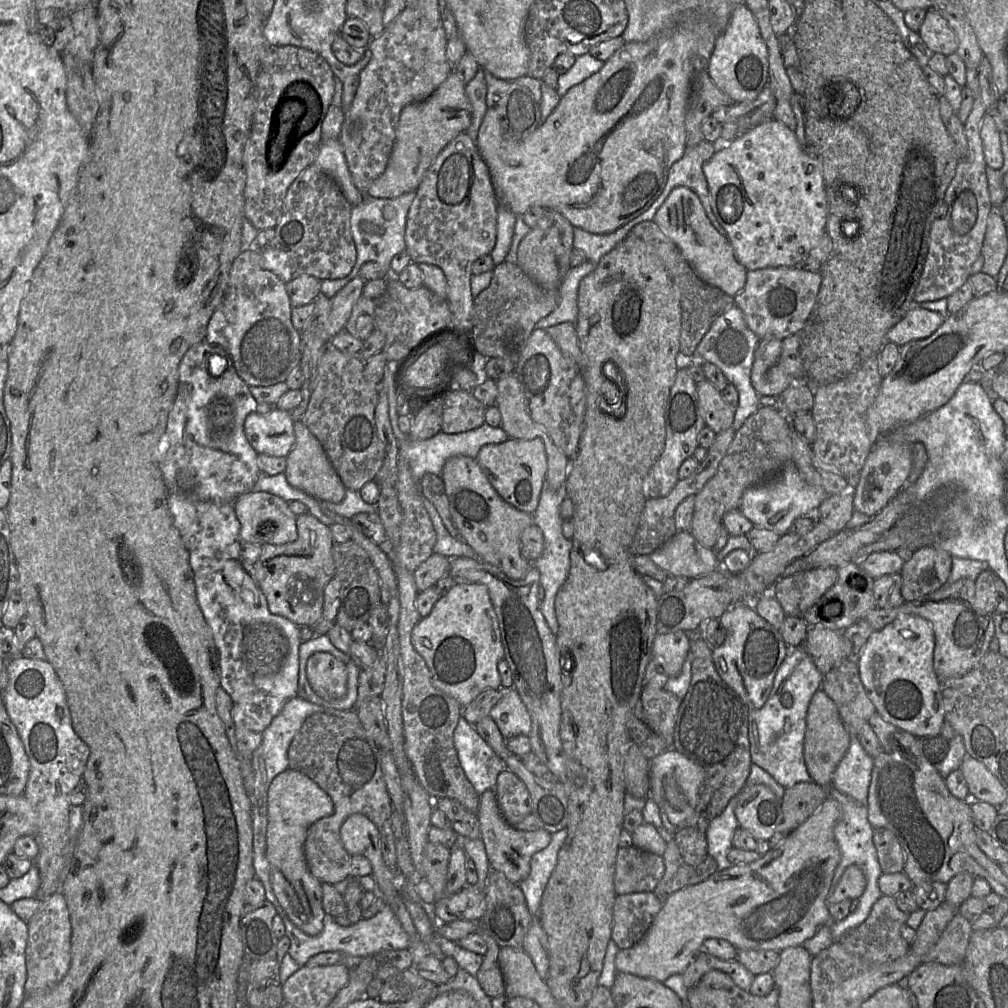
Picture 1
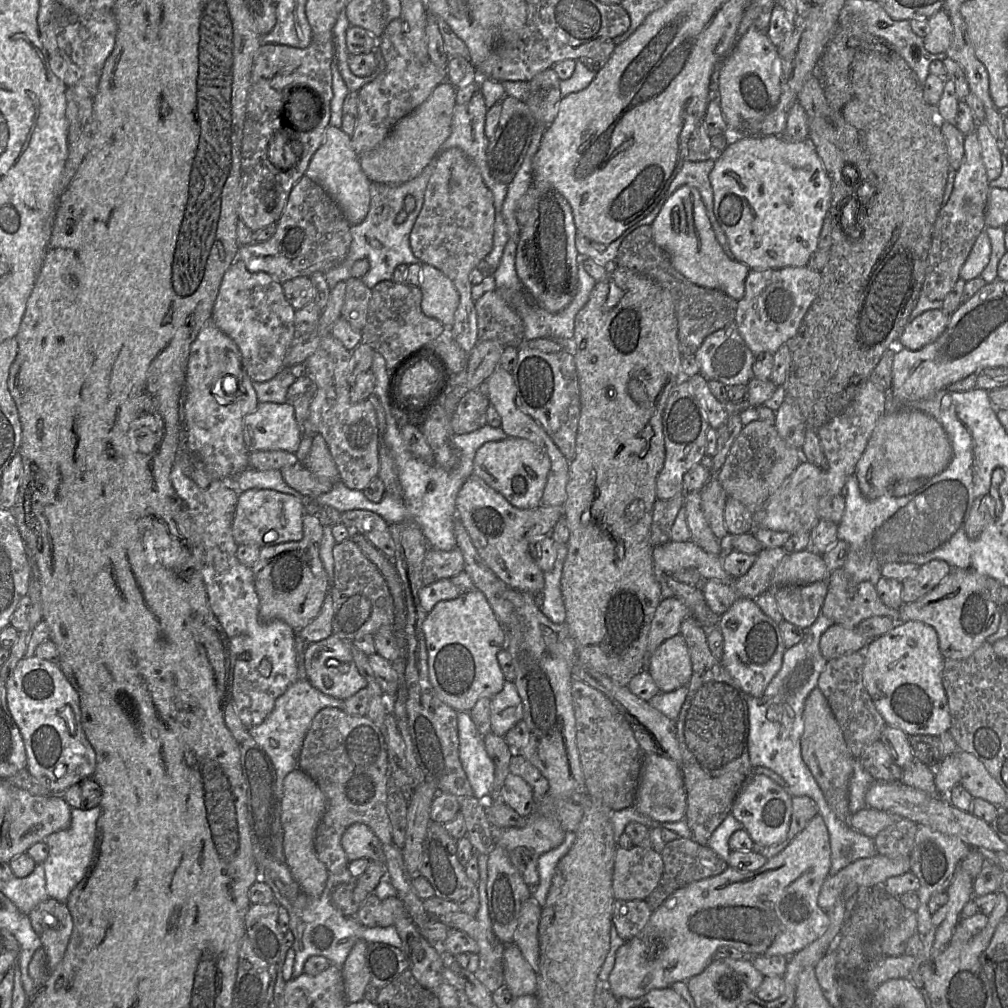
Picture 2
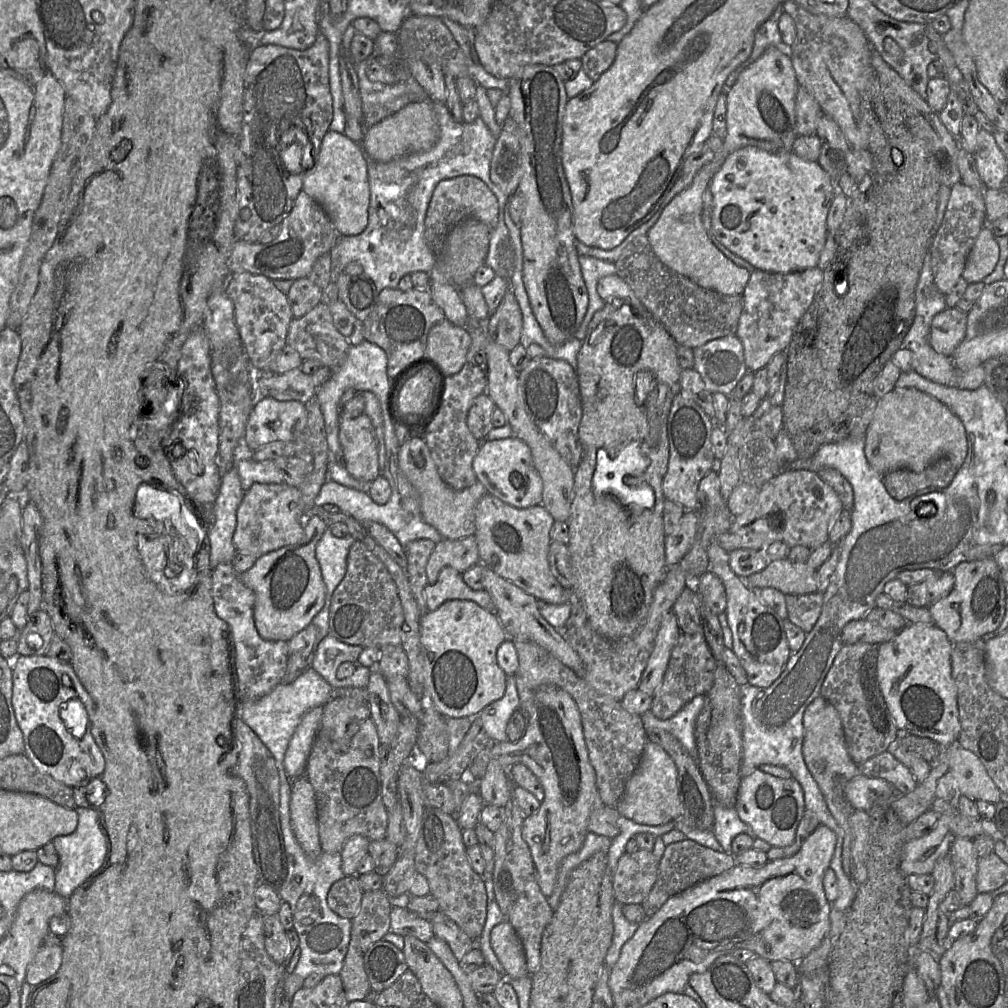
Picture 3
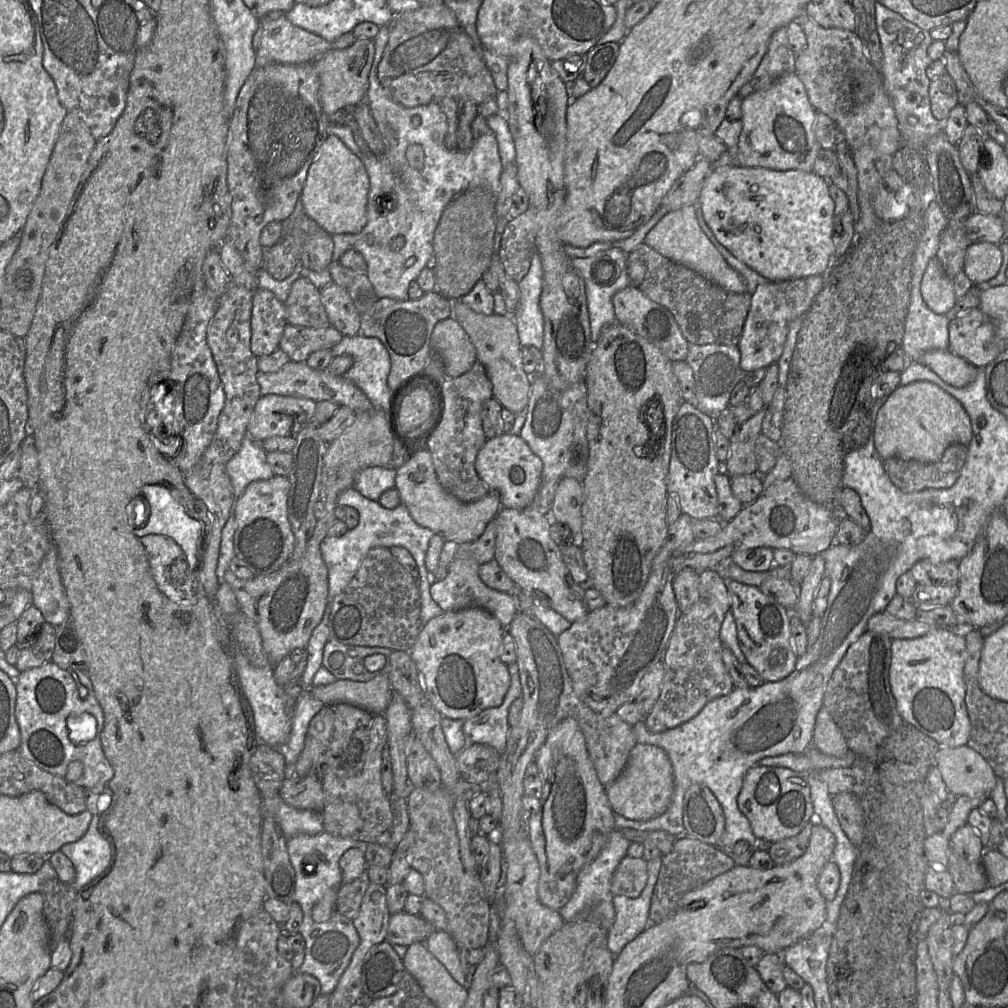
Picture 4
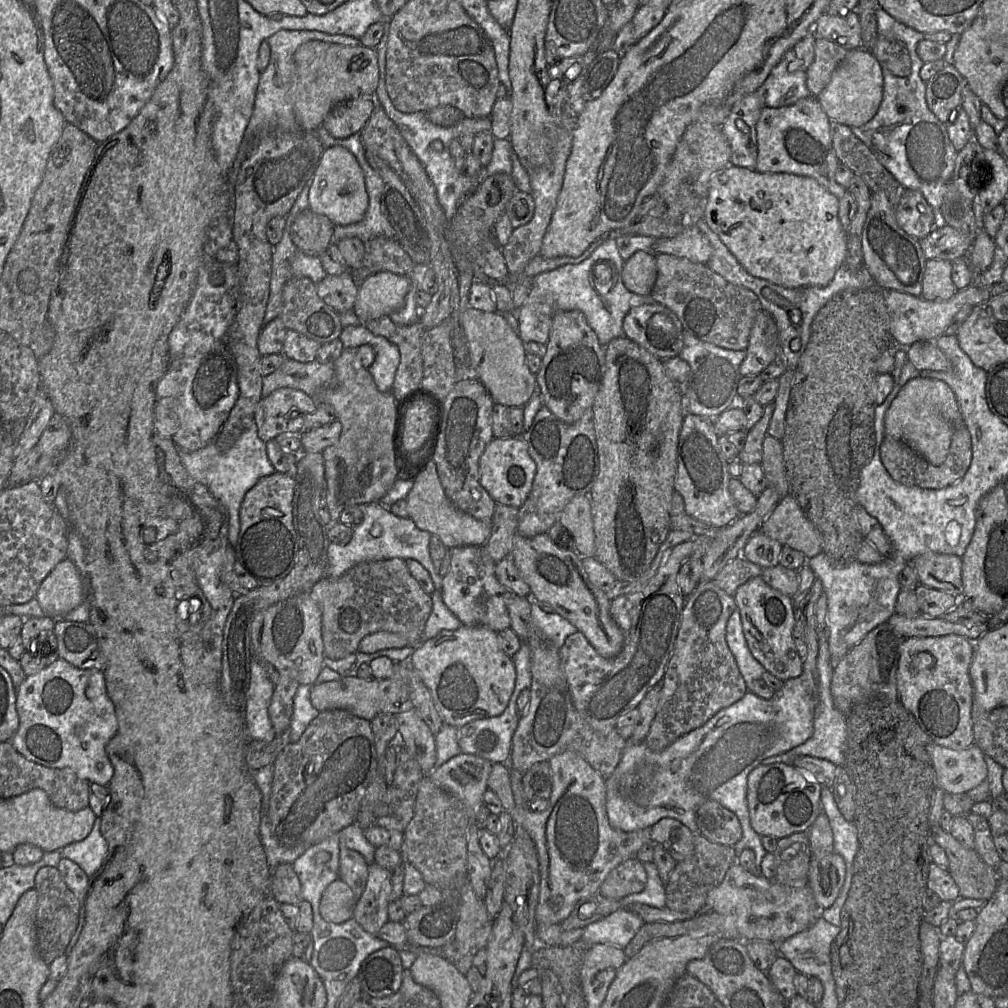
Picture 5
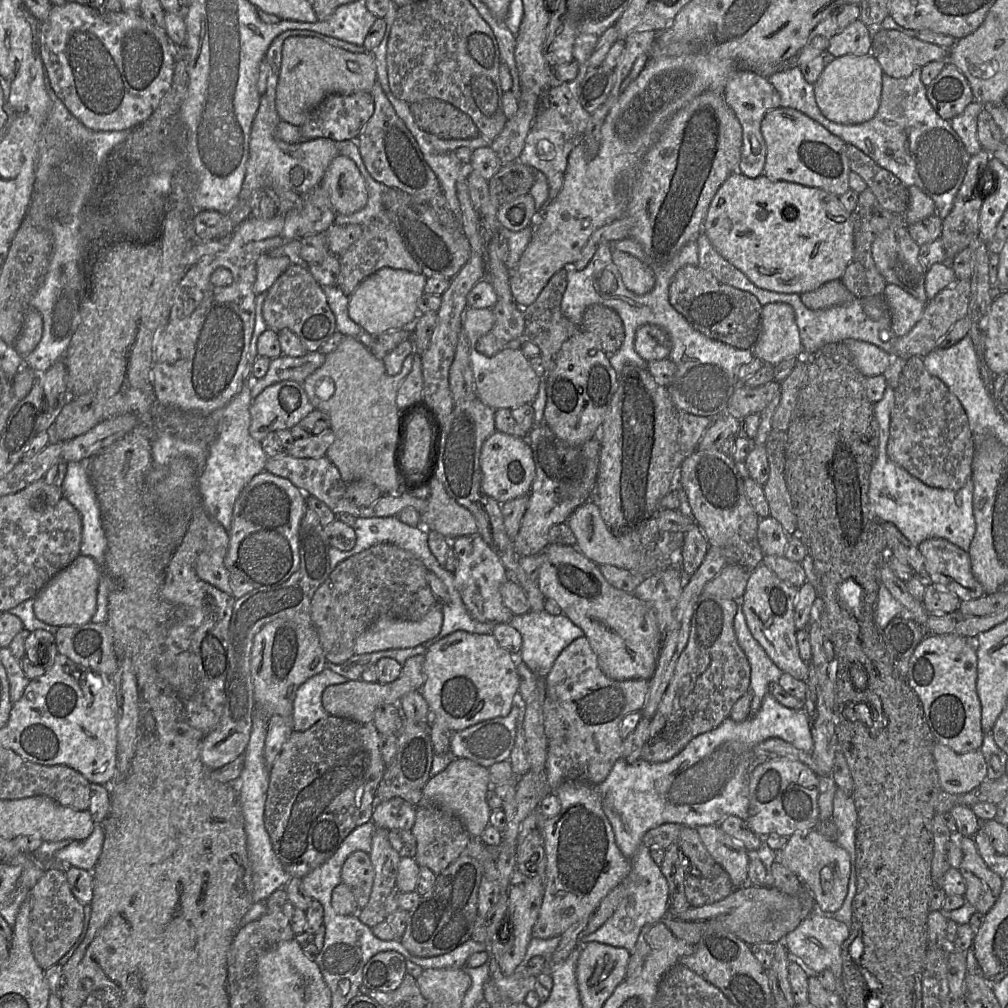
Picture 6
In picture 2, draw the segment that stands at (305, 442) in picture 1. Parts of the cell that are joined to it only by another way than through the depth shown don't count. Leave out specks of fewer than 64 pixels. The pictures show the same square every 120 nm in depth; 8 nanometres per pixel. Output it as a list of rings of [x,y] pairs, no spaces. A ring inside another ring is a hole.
[[[321,434],[313,436],[310,451],[302,464],[315,475],[326,478],[333,484],[341,481],[340,473]]]

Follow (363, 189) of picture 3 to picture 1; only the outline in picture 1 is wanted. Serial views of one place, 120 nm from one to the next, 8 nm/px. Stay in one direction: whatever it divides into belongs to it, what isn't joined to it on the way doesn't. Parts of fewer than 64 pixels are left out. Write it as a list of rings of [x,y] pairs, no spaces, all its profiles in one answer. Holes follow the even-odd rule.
[[[338,138],[323,141],[314,164],[334,179],[352,206],[363,202],[364,196],[352,181],[343,146]]]

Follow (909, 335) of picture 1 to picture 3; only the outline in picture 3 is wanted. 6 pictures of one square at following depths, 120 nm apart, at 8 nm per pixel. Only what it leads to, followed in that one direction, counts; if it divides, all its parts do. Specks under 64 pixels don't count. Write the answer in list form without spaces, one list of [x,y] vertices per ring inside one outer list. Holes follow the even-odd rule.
[[[946,308],[932,320],[929,343],[939,354],[951,357],[966,334],[967,313]]]

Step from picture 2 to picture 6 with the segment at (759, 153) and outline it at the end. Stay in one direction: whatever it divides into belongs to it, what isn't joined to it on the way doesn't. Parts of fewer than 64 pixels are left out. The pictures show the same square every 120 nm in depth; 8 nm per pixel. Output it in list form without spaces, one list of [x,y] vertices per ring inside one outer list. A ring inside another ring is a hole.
[[[740,172],[732,173],[710,202],[703,232],[715,250],[753,284],[780,293],[802,294],[827,282],[841,280],[854,254],[850,213],[844,209],[838,196],[795,182],[774,181],[764,174],[750,178]]]

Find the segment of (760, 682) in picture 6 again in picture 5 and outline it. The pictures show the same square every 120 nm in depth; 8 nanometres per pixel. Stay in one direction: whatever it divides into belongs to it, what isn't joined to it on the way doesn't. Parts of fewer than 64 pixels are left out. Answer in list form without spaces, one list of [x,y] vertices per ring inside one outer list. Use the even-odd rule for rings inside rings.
[[[738,608],[734,610],[727,622],[726,641],[746,683],[760,680],[766,669],[754,658],[747,645]]]

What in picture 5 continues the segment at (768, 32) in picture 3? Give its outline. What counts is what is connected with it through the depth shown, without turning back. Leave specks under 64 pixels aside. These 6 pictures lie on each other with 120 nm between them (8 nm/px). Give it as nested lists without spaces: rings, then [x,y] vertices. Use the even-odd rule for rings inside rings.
[[[792,49],[784,54],[756,92],[771,108],[789,106],[811,96],[806,86],[806,73],[801,70],[801,61]]]

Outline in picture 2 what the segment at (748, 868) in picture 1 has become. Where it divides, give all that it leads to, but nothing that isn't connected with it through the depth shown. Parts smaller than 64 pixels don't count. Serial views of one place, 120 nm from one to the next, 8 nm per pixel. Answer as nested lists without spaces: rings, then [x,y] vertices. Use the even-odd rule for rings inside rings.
[[[818,813],[784,850],[768,859],[766,864],[762,867],[756,870],[744,870],[728,866],[721,874],[692,882],[671,894],[657,910],[653,911],[650,919],[642,930],[618,949],[615,965],[609,976],[606,987],[618,999],[639,998],[653,989],[669,988],[677,981],[688,981],[692,977],[703,972],[705,968],[719,956],[718,951],[723,946],[734,947],[746,954],[748,958],[773,955],[782,955],[789,958],[821,937],[829,926],[827,911],[819,906],[818,897],[824,881],[829,876],[830,868],[831,846],[829,833],[822,816]]]

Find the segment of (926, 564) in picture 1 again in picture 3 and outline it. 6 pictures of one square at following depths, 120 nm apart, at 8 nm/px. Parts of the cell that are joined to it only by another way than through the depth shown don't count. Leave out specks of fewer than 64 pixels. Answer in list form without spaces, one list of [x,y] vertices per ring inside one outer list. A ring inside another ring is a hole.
[[[941,572],[938,577],[908,586],[906,602],[914,607],[928,608],[947,597],[952,591],[954,583],[953,572]]]

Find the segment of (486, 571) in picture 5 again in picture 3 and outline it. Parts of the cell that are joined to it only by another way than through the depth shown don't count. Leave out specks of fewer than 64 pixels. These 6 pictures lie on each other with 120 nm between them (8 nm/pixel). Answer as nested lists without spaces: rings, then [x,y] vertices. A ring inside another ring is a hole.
[[[444,567],[433,585],[426,585],[424,597],[428,611],[434,611],[449,600],[469,600],[496,613],[493,600],[485,590],[473,590],[463,581],[462,573],[452,567]]]

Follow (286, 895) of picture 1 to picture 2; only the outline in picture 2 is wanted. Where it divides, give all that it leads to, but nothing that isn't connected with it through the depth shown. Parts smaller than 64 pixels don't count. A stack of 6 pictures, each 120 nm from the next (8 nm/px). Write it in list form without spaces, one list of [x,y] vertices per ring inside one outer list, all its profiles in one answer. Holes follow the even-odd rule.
[[[294,769],[285,776],[280,799],[280,821],[283,830],[285,863],[301,890],[311,897],[320,896],[329,874],[326,866],[318,859],[314,847],[316,827],[325,810],[325,795],[309,775],[301,769]]]

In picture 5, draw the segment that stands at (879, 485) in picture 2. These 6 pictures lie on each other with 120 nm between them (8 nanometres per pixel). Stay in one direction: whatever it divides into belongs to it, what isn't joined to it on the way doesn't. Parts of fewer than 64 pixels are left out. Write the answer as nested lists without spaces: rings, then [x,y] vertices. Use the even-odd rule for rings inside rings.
[[[916,377],[901,387],[885,413],[885,433],[908,444],[930,464],[941,465],[948,453],[954,432],[964,425],[956,396],[943,381]]]

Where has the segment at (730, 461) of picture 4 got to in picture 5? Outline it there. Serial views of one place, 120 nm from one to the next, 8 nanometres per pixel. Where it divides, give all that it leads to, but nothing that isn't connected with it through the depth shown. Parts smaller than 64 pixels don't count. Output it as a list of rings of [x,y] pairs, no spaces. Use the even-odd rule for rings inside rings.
[[[774,401],[764,406],[761,419],[747,432],[744,448],[738,453],[737,459],[743,464],[761,463],[763,440],[775,409]]]

